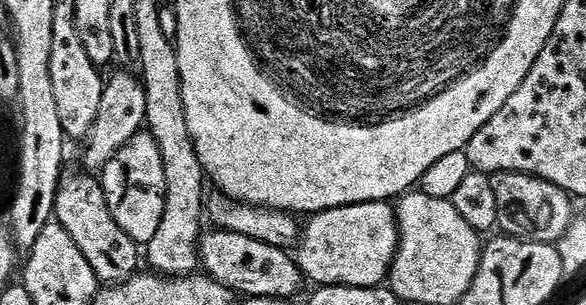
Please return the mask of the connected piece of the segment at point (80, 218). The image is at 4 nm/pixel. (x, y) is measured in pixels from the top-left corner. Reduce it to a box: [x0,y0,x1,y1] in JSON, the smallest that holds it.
[53,172,140,285]

